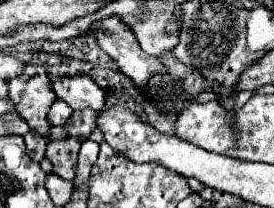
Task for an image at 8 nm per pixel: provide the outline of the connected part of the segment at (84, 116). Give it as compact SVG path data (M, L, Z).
M83 109L83 111L73 111L71 119L67 121L67 131L69 137L79 137L79 139L87 139L89 133L97 127L97 111L93 109Z

